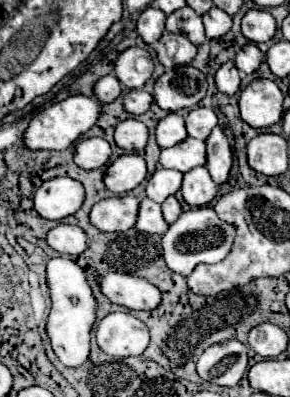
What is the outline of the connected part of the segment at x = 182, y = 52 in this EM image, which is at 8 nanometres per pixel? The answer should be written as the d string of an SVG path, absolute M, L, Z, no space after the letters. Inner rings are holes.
M171 35L171 37L177 41L177 51L173 55L173 63L175 65L187 65L187 63L191 63L191 59L197 53L197 47L185 35Z

